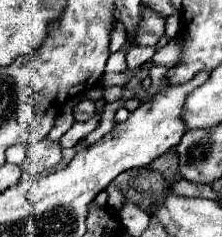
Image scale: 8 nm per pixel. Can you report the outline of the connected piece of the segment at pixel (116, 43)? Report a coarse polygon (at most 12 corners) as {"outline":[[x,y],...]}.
{"outline":[[121,23],[113,29],[111,51],[121,51],[127,45],[127,35]]}

